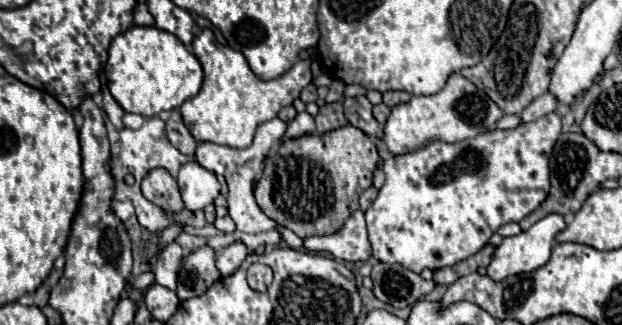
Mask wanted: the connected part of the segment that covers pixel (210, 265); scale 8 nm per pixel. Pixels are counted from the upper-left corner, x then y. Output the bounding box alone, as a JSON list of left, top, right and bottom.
[177,246,219,302]

